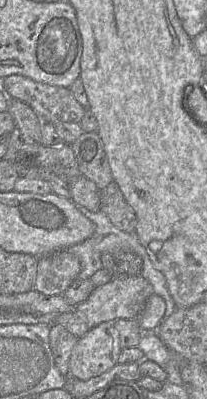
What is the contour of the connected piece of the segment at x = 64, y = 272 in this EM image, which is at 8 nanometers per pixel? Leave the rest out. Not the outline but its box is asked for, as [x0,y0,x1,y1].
[33,249,80,295]

